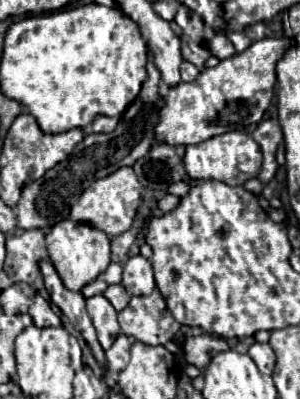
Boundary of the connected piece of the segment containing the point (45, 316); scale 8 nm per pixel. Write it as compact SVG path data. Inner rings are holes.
M35 295L29 307L29 315L33 317L33 323L37 327L61 327L61 319L53 313L51 305L41 295Z

